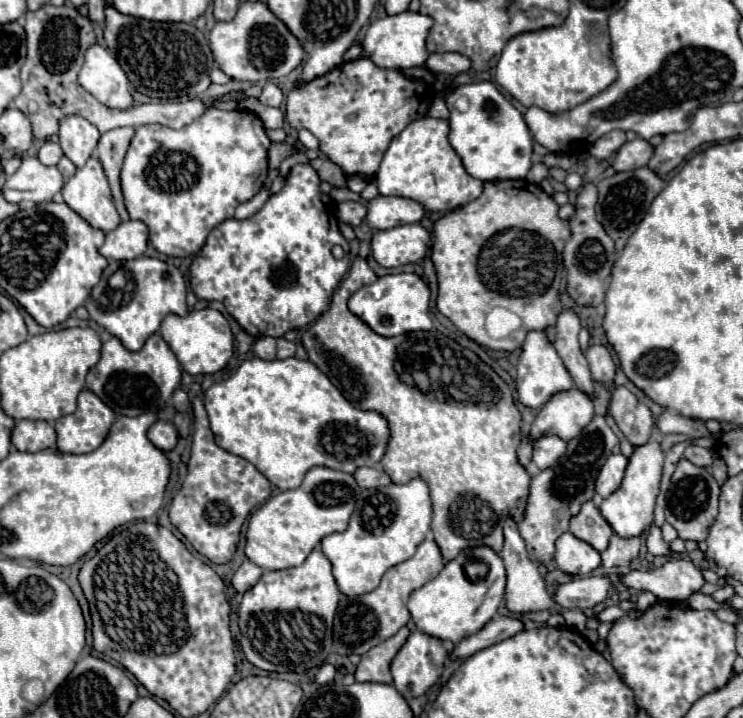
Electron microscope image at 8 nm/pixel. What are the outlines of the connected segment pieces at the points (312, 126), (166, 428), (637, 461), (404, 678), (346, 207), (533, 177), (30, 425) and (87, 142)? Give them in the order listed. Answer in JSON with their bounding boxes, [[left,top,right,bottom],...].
[[285,57,433,181],[149,419,179,451],[599,439,665,537],[391,631,447,701],[339,201,367,227],[527,162,549,184],[11,421,57,451],[59,117,101,167]]

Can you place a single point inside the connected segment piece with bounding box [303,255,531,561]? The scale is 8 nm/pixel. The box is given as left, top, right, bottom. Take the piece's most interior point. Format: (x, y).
(454, 423)

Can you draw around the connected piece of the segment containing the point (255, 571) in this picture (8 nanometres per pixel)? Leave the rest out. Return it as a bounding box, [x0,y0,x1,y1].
[231,559,263,593]

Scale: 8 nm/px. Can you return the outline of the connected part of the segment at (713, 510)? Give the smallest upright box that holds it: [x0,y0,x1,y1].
[665,459,719,541]

